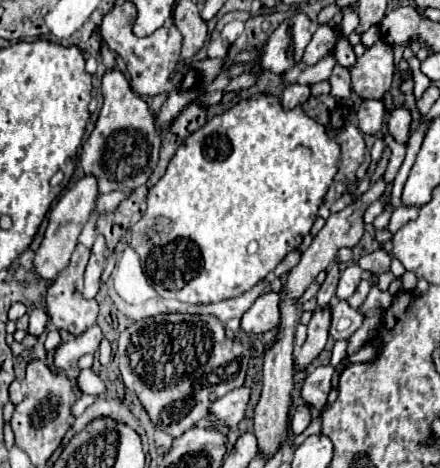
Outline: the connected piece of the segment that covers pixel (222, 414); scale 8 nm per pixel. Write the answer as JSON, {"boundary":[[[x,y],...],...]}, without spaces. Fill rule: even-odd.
{"boundary":[[[246,387],[234,389],[216,403],[212,403],[212,407],[208,407],[208,415],[220,423],[226,423],[232,429],[242,421],[248,399],[250,399],[250,389]]]}

